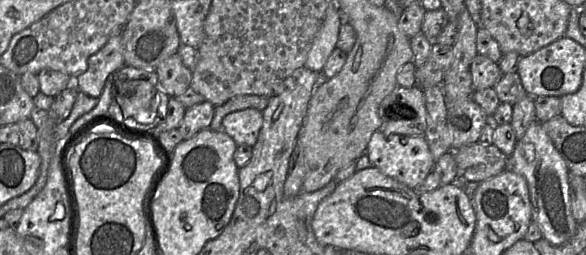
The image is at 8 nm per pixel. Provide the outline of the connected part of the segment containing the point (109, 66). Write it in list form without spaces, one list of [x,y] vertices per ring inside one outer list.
[[[123,32],[111,37],[106,44],[88,59],[88,68],[73,78],[77,91],[99,98],[105,83],[125,65],[123,54]]]

